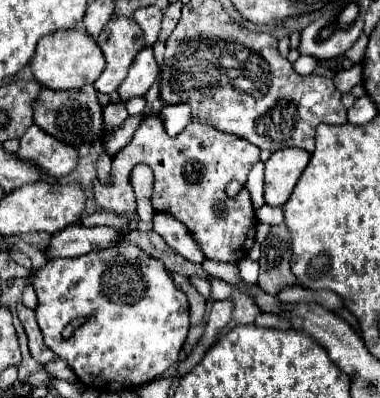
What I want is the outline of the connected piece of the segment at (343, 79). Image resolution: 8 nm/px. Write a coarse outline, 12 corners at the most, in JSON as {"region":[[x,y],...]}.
{"region":[[361,65],[341,71],[333,77],[341,93],[361,83]]}

